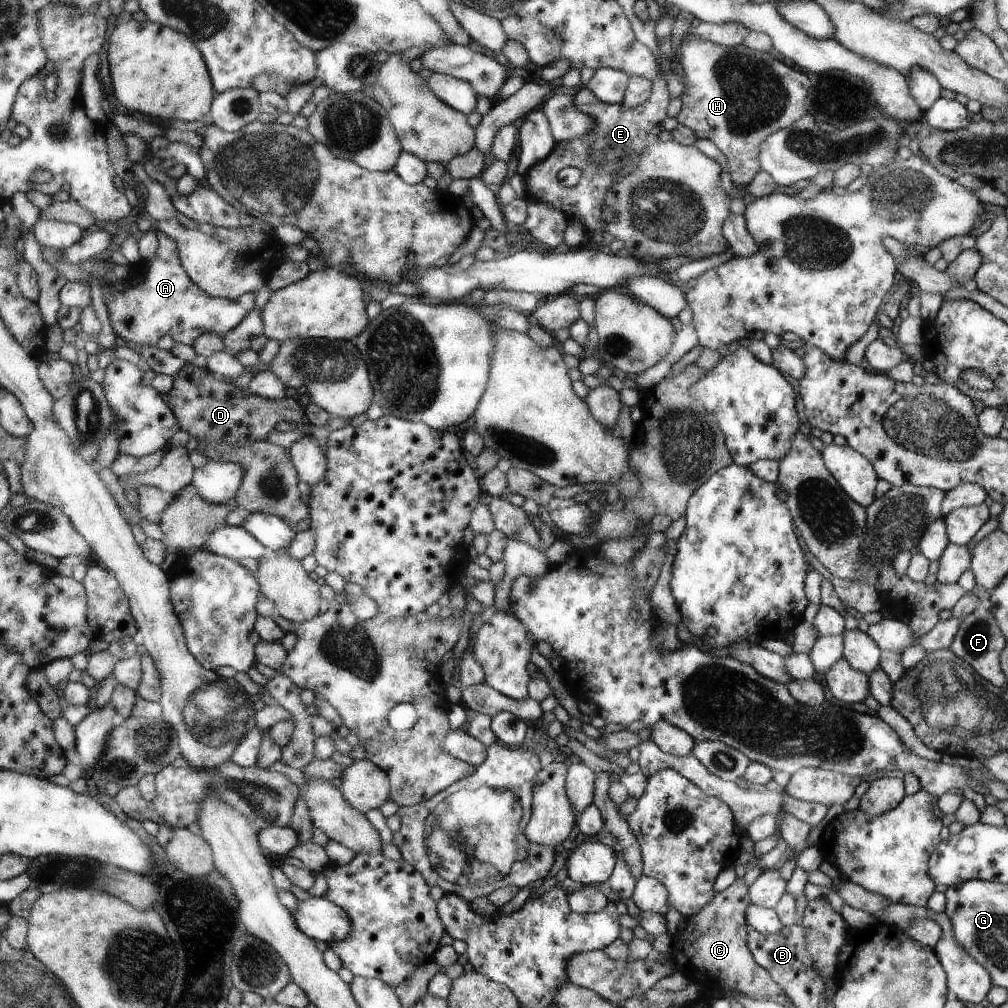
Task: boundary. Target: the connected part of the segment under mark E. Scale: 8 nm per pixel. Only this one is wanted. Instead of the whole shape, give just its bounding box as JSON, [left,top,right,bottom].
[525,63,668,232]

